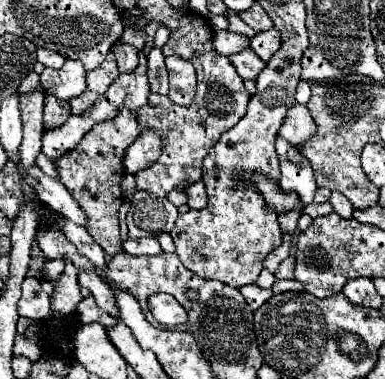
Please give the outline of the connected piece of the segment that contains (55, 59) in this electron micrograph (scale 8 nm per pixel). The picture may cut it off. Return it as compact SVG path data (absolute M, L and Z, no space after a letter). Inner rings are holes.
M37 49L37 59L39 59L45 67L51 67L51 69L61 69L63 63L65 63L65 57L61 57L59 53L49 51L49 49Z

